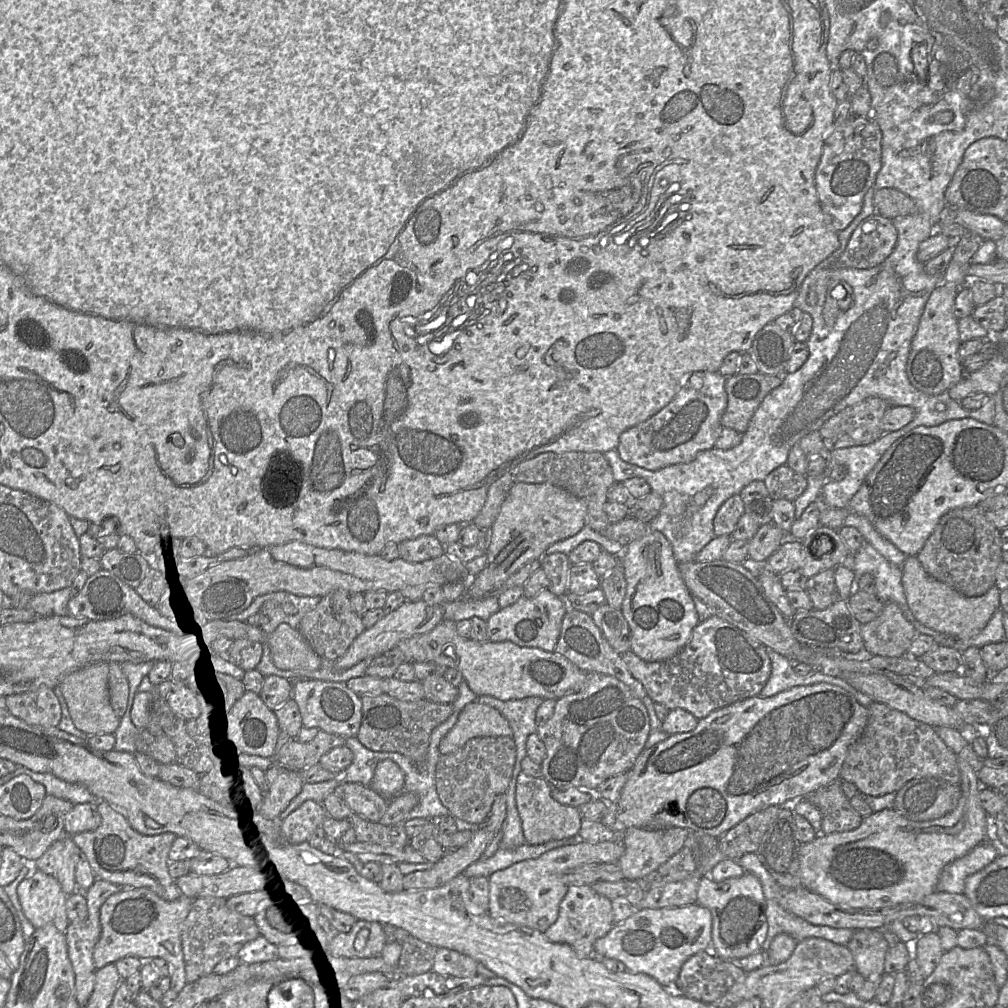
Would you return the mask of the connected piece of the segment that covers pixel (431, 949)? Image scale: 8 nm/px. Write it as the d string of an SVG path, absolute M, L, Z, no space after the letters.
M408 935L402 941L398 974L414 976L432 971L437 948Z

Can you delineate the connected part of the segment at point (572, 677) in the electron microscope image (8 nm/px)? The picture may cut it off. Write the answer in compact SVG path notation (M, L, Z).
M442 620L430 632L400 641L383 655L397 656L404 662L435 662L456 668L476 695L489 695L503 701L530 696L559 699L578 692L586 682L586 673L597 673L582 671L555 651L522 647L511 641L478 642L463 638L456 631L456 622L451 620Z

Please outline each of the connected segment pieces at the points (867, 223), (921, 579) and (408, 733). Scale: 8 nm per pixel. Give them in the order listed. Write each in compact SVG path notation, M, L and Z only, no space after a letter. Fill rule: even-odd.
M873 214L853 231L835 265L841 268L869 269L882 263L892 252L897 230L891 219Z
M908 556L901 566L902 586L909 610L924 626L960 639L976 636L1000 608L1001 590L993 586L985 594L967 597L930 576L916 556Z
M382 693L362 696L362 718L356 738L368 749L379 752L398 752L423 764L427 757L430 736L434 729L452 714L451 704L439 704L428 699L402 701Z

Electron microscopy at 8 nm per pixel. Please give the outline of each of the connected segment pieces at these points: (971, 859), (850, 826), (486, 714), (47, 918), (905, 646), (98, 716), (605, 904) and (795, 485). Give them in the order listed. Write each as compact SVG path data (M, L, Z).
M985 841L964 856L944 867L935 891L961 894L964 893L966 879L992 863L1001 851L997 844Z
M839 778L805 798L821 813L821 835L851 831L862 823L863 817L852 807Z
M478 701L470 702L460 712L456 724L442 738L439 753L447 755L476 737L512 737L507 719L495 708Z
M30 860L31 871L17 888L23 912L38 929L53 924L65 932L70 921L66 913L66 895L53 876L36 869L36 860Z
M886 602L879 616L862 624L861 635L865 656L901 657L907 654L917 632L896 603Z
M94 662L68 673L59 687L75 727L89 735L113 734L119 720L110 705L108 663Z
M591 885L569 886L559 906L557 920L544 932L545 937L554 943L570 945L581 958L595 957L593 946L597 939L605 936L615 925L611 900L594 891Z
M782 465L771 471L764 484L773 500L794 501L807 487L807 476L796 473L788 465Z

